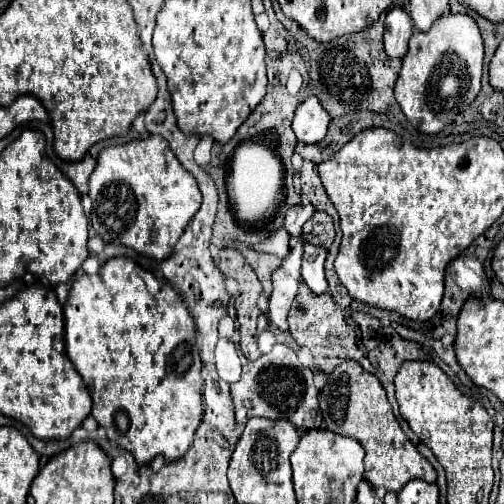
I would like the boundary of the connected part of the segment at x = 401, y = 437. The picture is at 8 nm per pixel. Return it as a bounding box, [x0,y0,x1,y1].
[319,361,437,493]

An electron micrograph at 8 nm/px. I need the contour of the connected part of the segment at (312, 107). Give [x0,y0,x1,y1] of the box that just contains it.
[293,97,331,143]

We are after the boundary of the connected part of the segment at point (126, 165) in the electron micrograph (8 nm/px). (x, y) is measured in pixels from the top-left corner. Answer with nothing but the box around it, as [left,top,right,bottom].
[89,135,201,261]

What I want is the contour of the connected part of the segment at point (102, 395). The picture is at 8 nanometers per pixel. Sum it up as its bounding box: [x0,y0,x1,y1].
[63,257,203,465]

